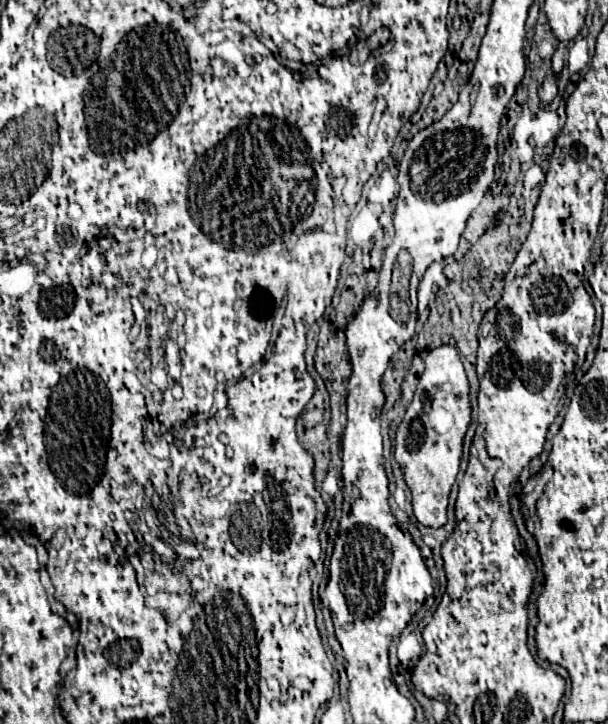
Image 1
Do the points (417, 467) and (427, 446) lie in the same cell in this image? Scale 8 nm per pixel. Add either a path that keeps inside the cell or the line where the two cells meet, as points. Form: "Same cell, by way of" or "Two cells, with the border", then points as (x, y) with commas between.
Same cell, by way of (426, 458)

